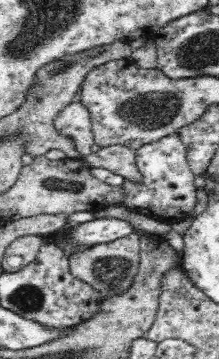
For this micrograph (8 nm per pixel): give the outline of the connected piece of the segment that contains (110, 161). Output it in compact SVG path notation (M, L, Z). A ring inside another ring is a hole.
M113 144L101 148L98 152L89 154L84 160L94 168L107 168L108 170L123 176L129 184L144 186L146 179L144 173L136 163L135 149L124 144Z

